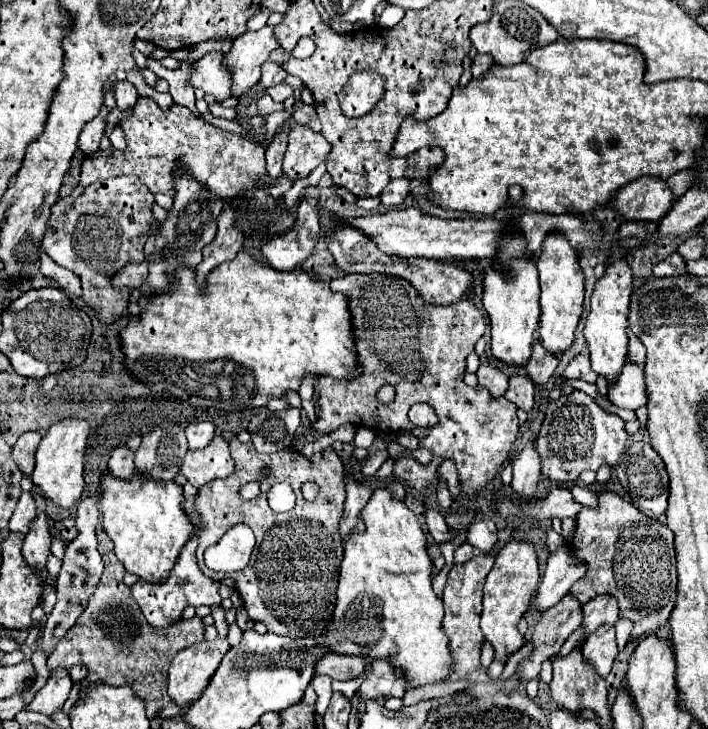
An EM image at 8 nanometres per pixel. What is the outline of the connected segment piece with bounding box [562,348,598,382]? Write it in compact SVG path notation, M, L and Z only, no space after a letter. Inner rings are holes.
M584 348L570 364L568 364L568 368L564 370L564 374L562 374L564 378L580 378L580 380L586 380L586 382L596 382L596 378L598 378L598 374L592 370L592 366L590 366L590 352L588 352L588 348Z

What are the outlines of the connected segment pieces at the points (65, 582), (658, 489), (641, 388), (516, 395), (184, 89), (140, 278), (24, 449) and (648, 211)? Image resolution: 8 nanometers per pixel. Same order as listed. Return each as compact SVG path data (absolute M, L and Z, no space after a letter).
M86 498L78 504L78 514L76 514L76 530L78 536L66 546L66 556L64 556L64 564L62 570L58 574L58 602L52 610L52 614L44 620L44 626L40 630L40 638L38 638L38 648L48 656L52 654L52 650L56 648L56 642L60 642L60 638L64 638L64 634L74 626L76 618L82 614L82 610L86 608L88 596L92 596L94 586L98 584L104 564L102 564L102 556L96 550L96 524L100 520L100 512L96 506L94 498Z
M634 442L630 448L626 448L624 454L620 456L616 472L618 472L618 480L620 480L622 488L630 496L630 502L640 512L644 512L652 518L658 518L666 512L668 494L670 494L670 478L668 478L668 472L666 472L666 466L664 466L660 454L656 454L656 450L648 442Z
M626 356L626 364L616 376L616 382L608 384L608 400L626 410L638 410L640 406L646 406L646 386L644 386L644 370L640 364L630 362L630 356Z
M514 374L510 376L510 386L504 396L518 408L524 408L528 412L534 406L534 382L528 376Z
M148 60L148 68L158 76L158 78L166 78L168 84L170 84L170 94L174 98L174 104L180 104L180 106L186 106L190 108L192 112L196 110L194 108L194 86L190 84L190 76L194 72L194 66L198 64L198 60L194 62L188 62L188 64L182 64L178 70L166 70L160 62L156 60Z
M148 258L144 262L132 262L124 266L124 270L120 270L116 278L112 278L112 286L116 286L116 290L128 290L128 292L140 290L146 276L148 276Z
M24 432L12 448L12 458L20 466L24 476L30 476L34 470L34 454L40 440L42 440L40 432Z
M644 176L628 184L610 200L610 206L628 220L658 222L674 206L674 194L666 180Z

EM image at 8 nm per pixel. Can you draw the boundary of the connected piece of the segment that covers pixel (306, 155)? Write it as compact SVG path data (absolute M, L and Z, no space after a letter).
M296 128L288 134L288 148L284 154L284 174L292 180L306 178L330 152L330 144L310 128Z

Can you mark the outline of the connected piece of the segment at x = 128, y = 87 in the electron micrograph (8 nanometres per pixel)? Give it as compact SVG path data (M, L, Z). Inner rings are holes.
M114 82L114 98L116 98L116 104L118 104L118 110L126 110L126 108L132 108L138 100L138 92L136 92L136 86L132 82Z

